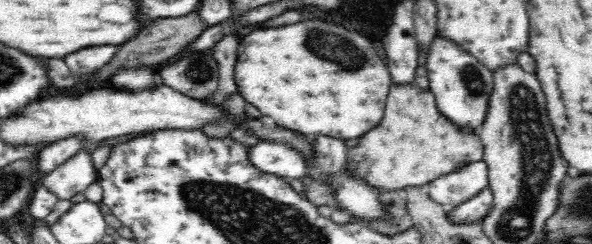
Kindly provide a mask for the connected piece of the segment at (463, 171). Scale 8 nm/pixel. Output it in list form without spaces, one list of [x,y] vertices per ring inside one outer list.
[[[483,161],[470,163],[427,185],[430,197],[445,208],[453,208],[480,193],[488,185],[487,167]]]

